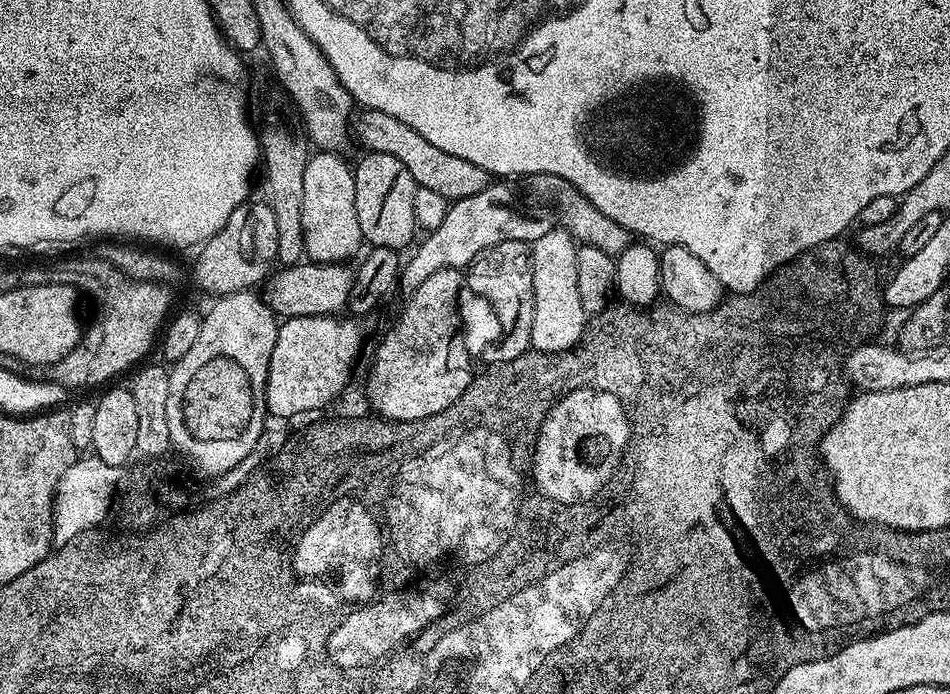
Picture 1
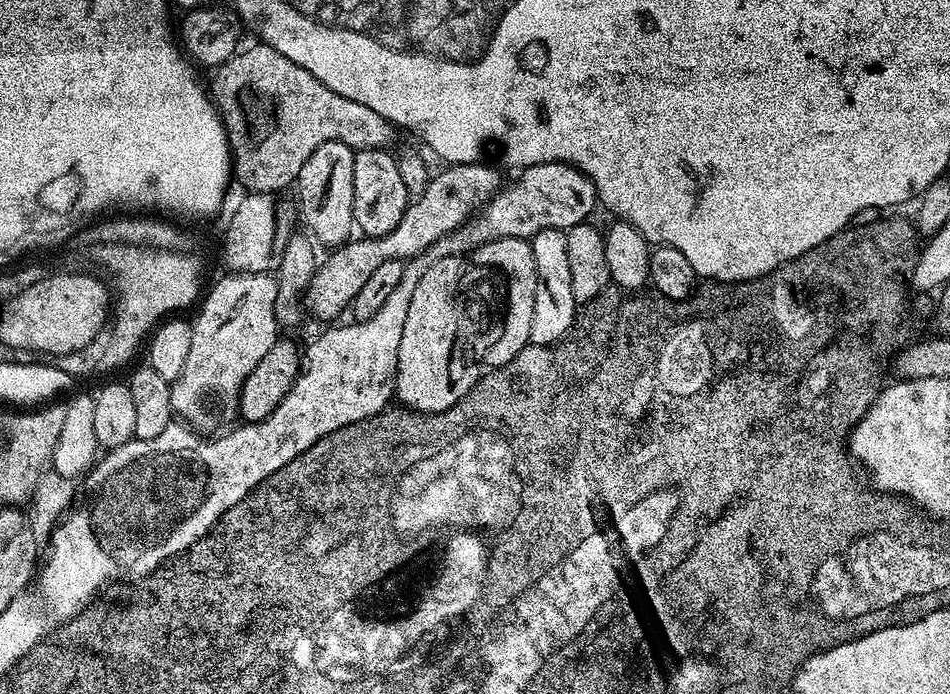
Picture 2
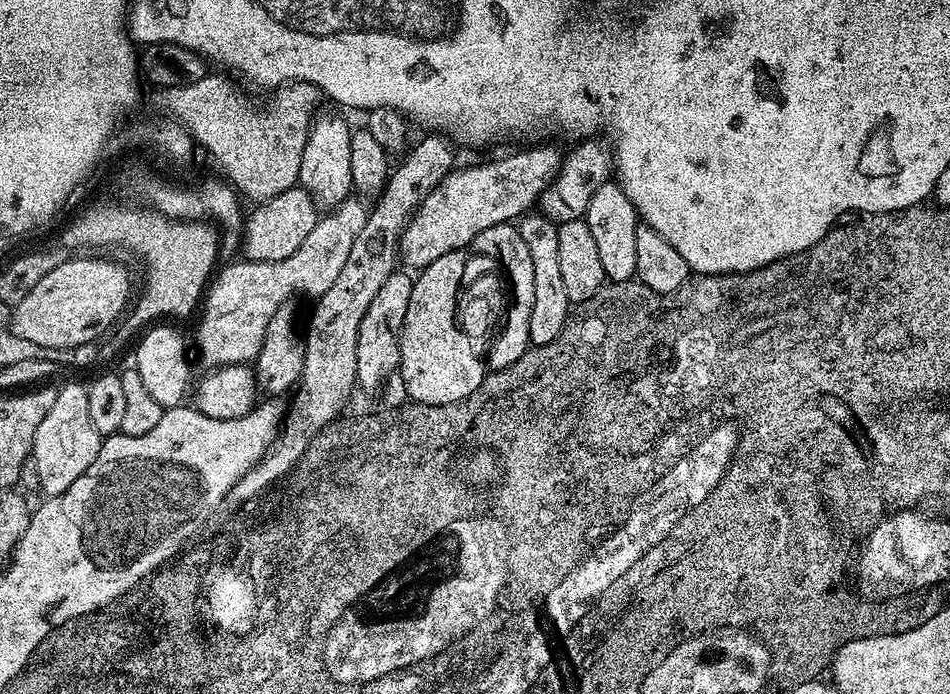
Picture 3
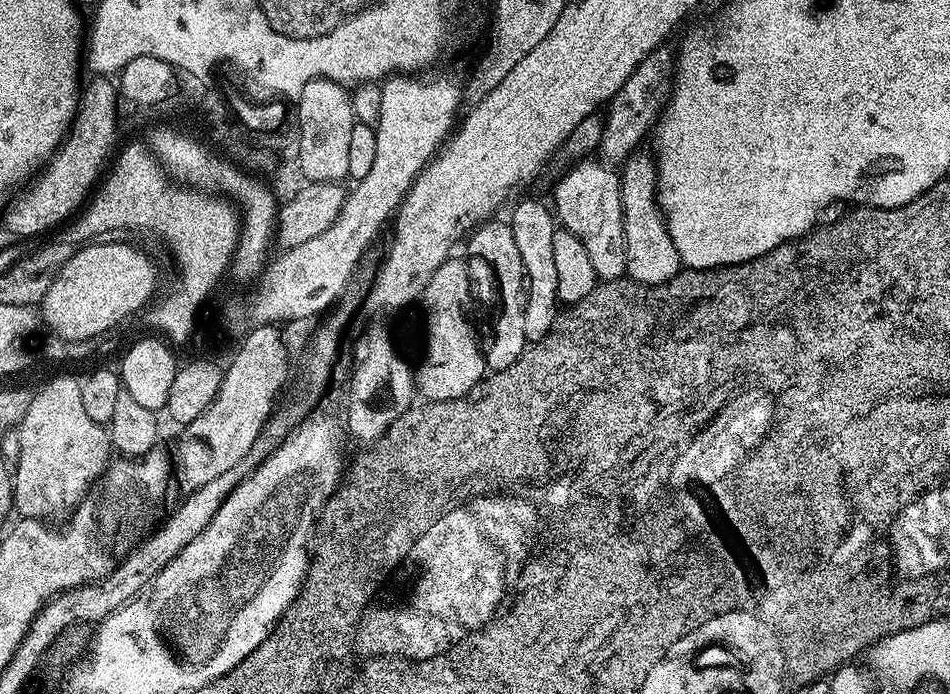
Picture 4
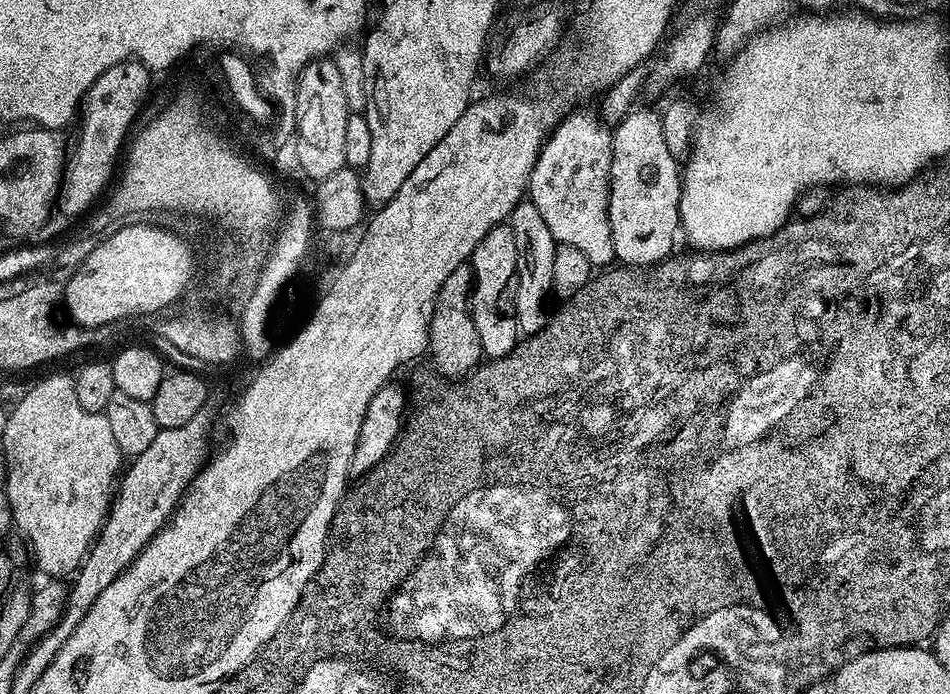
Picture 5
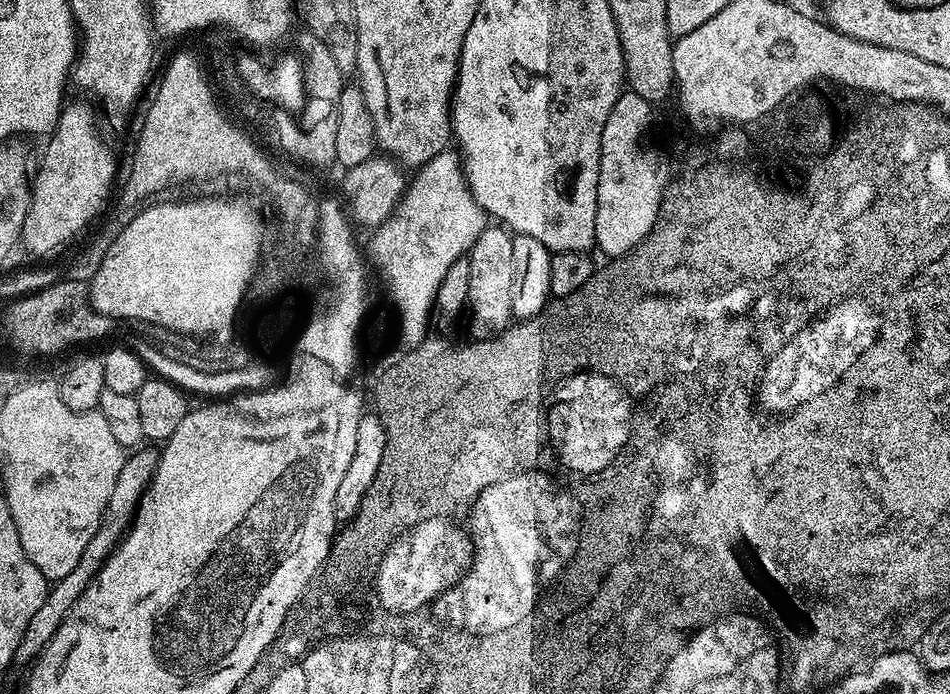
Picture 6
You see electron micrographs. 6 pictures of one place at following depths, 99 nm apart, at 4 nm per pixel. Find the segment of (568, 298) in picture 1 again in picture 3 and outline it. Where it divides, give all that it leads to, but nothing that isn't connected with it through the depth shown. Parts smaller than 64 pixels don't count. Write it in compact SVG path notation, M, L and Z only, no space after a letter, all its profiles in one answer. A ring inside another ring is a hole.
M525 214L519 218L518 227L526 247L530 249L530 259L534 261L534 310L530 310L528 343L549 344L558 338L570 315L570 305L558 263L558 225L555 220L542 214Z

